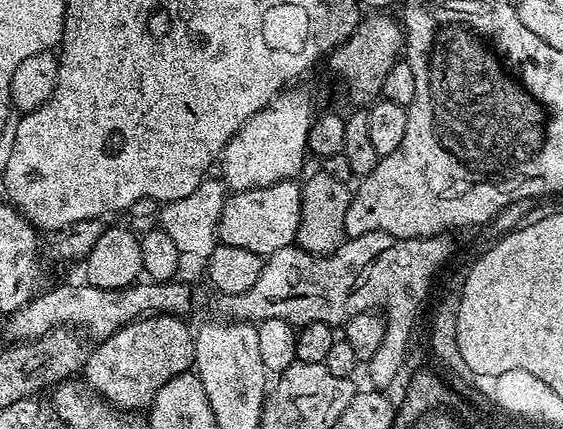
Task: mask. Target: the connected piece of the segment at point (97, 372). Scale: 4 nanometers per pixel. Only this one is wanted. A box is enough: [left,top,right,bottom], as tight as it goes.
[82,313,196,411]

